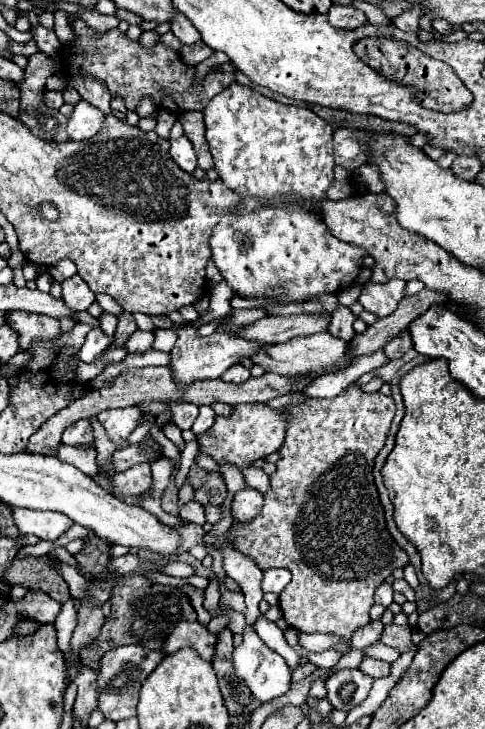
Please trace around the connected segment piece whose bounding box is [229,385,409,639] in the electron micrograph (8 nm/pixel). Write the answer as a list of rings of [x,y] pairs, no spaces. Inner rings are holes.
[[[351,385],[345,393],[337,395],[335,399],[307,399],[301,405],[293,405],[293,407],[285,407],[289,411],[289,421],[287,421],[287,437],[285,443],[279,447],[279,455],[281,459],[277,461],[277,471],[271,475],[271,491],[267,491],[263,495],[263,509],[261,513],[247,525],[235,525],[229,533],[235,541],[235,547],[239,551],[243,551],[243,555],[251,557],[256,565],[262,570],[276,567],[287,567],[293,573],[293,579],[289,581],[287,589],[283,589],[283,593],[279,595],[279,607],[283,611],[283,619],[297,631],[303,633],[331,633],[331,635],[339,635],[349,639],[353,635],[353,631],[357,627],[367,625],[369,619],[369,609],[375,603],[373,601],[373,593],[377,589],[379,583],[383,583],[387,577],[391,577],[391,573],[399,567],[405,567],[409,563],[407,553],[393,541],[391,533],[387,531],[385,525],[385,517],[383,517],[383,505],[379,501],[379,493],[373,481],[373,459],[377,457],[377,453],[383,449],[385,445],[385,437],[389,433],[389,425],[391,419],[395,417],[395,403],[391,397],[385,397],[381,393],[363,393],[359,389],[359,385]]]

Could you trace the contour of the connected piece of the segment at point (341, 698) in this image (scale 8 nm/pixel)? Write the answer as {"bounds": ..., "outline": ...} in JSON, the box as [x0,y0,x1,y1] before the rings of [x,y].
{"bounds":[325,669,373,711],"outline":[[[339,669],[325,681],[329,703],[341,711],[351,711],[361,705],[367,699],[371,685],[373,679],[359,669]]]}

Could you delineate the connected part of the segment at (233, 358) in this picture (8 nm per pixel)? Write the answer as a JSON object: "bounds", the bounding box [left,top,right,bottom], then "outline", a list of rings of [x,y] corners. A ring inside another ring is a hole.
{"bounds":[169,325,261,387],"outline":[[[185,325],[175,331],[179,335],[175,347],[171,349],[171,363],[169,369],[179,383],[179,387],[187,387],[195,381],[205,381],[205,379],[219,379],[231,365],[239,363],[241,357],[251,357],[257,349],[261,349],[261,343],[251,343],[241,337],[233,337],[227,333],[213,333],[209,337],[203,337],[197,333],[195,327]]]}

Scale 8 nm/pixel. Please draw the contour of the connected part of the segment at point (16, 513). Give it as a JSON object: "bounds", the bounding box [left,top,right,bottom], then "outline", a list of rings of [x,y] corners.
{"bounds":[13,509,73,541],"outline":[[[13,509],[13,519],[23,535],[37,535],[39,539],[47,541],[59,539],[73,525],[73,521],[67,515],[51,511]]]}

